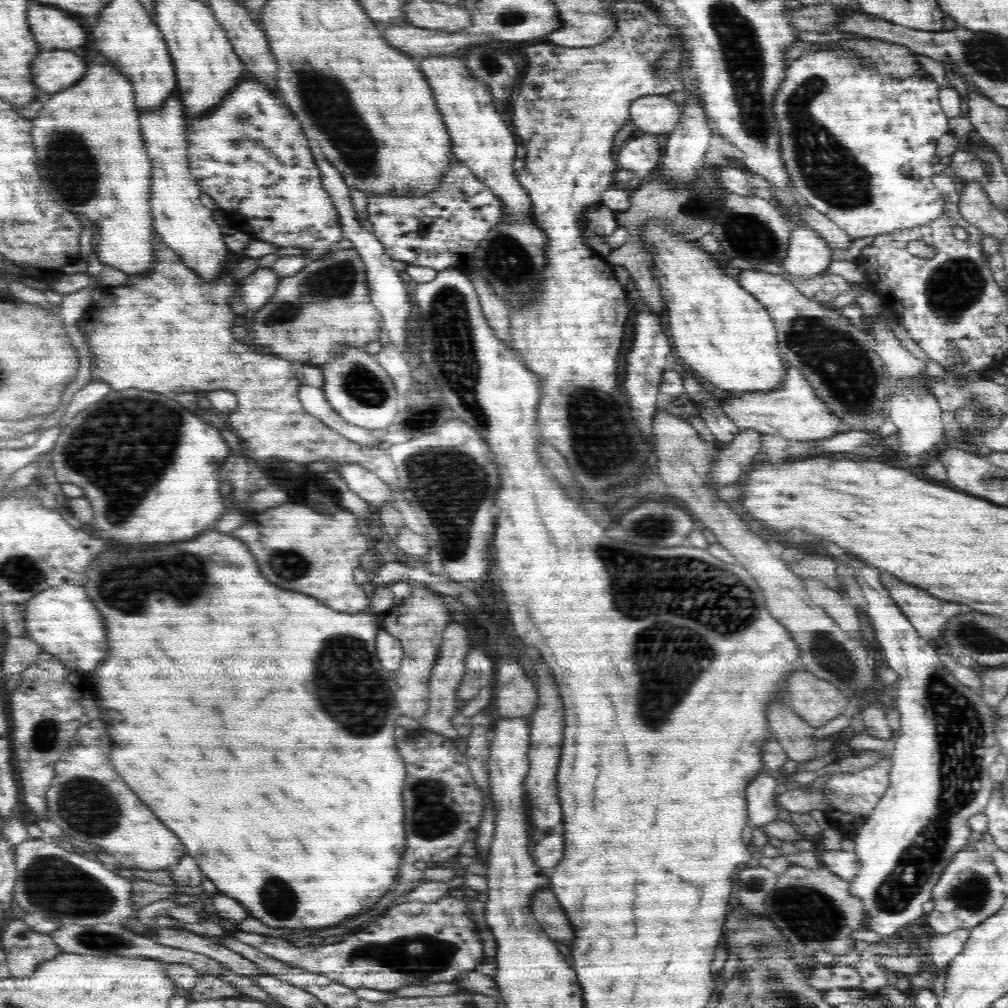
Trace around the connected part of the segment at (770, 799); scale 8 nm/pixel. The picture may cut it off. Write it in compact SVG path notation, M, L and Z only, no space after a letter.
M760 773L747 786L749 823L756 828L778 819L779 807L774 790L778 781L769 775Z

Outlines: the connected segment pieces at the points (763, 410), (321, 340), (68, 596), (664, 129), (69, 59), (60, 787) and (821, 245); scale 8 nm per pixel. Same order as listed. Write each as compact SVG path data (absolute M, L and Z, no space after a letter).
M788 368L785 371L784 382L780 388L770 392L752 392L744 396L730 396L720 398L721 412L738 425L739 430L755 430L762 434L770 434L773 438L781 437L790 441L810 441L818 438L830 438L834 434L846 432L849 428L844 421L832 416L824 401L816 396L812 388L805 382L799 370Z
M335 248L331 253L322 254L320 258L311 258L310 260L305 262L304 269L302 271L298 271L296 275L285 276L277 283L277 287L276 290L273 291L272 298L270 298L268 302L265 303L264 306L256 312L256 314L254 314L254 322L250 325L249 332L250 341L253 342L255 346L262 351L262 353L276 354L284 357L285 359L289 359L291 362L299 360L303 364L320 364L321 366L324 362L328 362L328 358L330 358L330 348L338 348L338 352L336 352L336 354L340 354L340 350L344 350L344 348L362 349L360 346L364 346L368 340L378 340L378 334L380 334L380 328L382 328L383 325L383 318L380 311L376 308L376 305L374 305L371 301L365 266L354 248Z
M64 583L43 590L28 600L25 606L26 636L35 640L44 652L60 660L66 669L86 675L108 656L104 620L82 586Z
M650 94L637 98L629 108L630 122L645 133L670 133L680 122L680 108L668 95Z
M52 50L40 52L40 58L32 62L32 76L36 86L44 92L60 92L86 74L84 58L76 56L70 50Z
M93 720L88 725L80 726L72 743L63 752L61 760L53 767L52 784L48 786L46 794L50 821L58 824L65 836L74 836L76 840L96 844L104 848L108 854L120 862L120 869L141 868L142 870L164 870L178 867L180 860L187 854L187 850L176 834L166 828L164 824L132 794L132 790L124 784L124 780L116 774L114 766L108 760L110 754L110 736L102 730L102 720Z
M809 226L792 227L782 269L790 278L814 278L832 264L833 252L826 241Z

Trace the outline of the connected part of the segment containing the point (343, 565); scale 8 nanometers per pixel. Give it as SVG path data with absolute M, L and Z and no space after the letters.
M288 503L252 516L254 522L246 522L242 528L232 530L232 536L242 540L258 560L258 566L262 574L276 586L286 590L296 590L308 596L314 596L322 604L341 613L359 614L370 608L369 590L363 585L358 585L354 580L357 555L364 552L365 547L371 542L367 536L359 536L355 530L354 522L358 522L357 516L350 510L338 512L334 518L328 519L318 516L300 505Z

